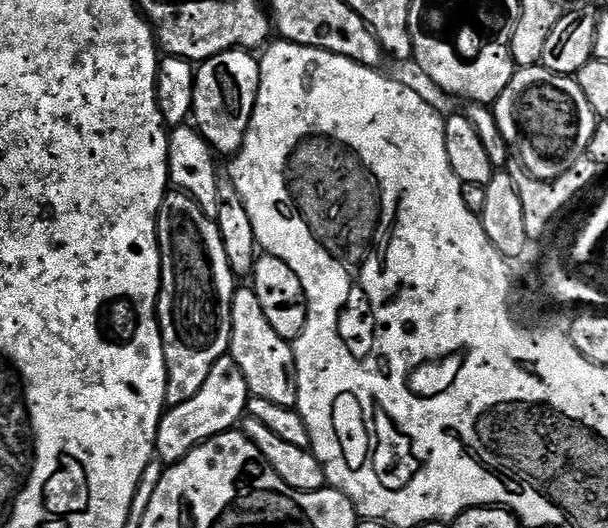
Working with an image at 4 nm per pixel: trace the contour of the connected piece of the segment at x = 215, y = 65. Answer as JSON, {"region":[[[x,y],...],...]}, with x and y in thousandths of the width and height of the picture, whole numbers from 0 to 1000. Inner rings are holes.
{"region":[[[373,95],[327,119],[319,159],[316,223],[329,259],[345,273],[357,294],[387,295],[395,290],[411,242],[411,227],[418,220],[426,165],[428,121],[419,100]]]}

